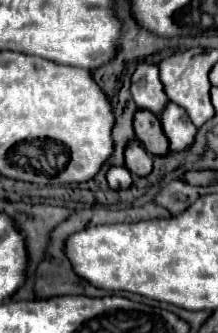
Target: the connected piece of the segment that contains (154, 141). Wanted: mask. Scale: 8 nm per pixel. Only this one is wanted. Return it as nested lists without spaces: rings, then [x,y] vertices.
[[[137,110],[133,118],[133,130],[149,154],[165,154],[169,150],[169,142],[165,134],[161,134],[159,118],[151,110]]]

